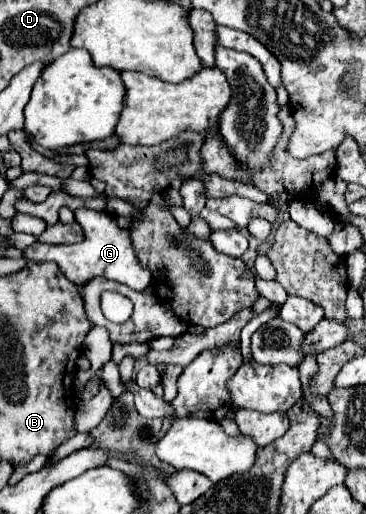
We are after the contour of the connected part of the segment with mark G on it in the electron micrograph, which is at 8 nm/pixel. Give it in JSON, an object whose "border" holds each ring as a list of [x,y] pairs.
{"border":[[[78,208],[76,220],[86,234],[84,242],[70,244],[70,246],[52,246],[52,244],[36,242],[24,250],[24,258],[26,260],[48,260],[48,262],[60,264],[60,270],[64,272],[64,276],[78,288],[82,288],[96,276],[122,282],[136,292],[142,292],[144,288],[148,288],[148,284],[152,284],[152,274],[146,268],[142,268],[142,264],[138,264],[128,230],[120,230],[112,214],[96,212],[90,208]]]}

